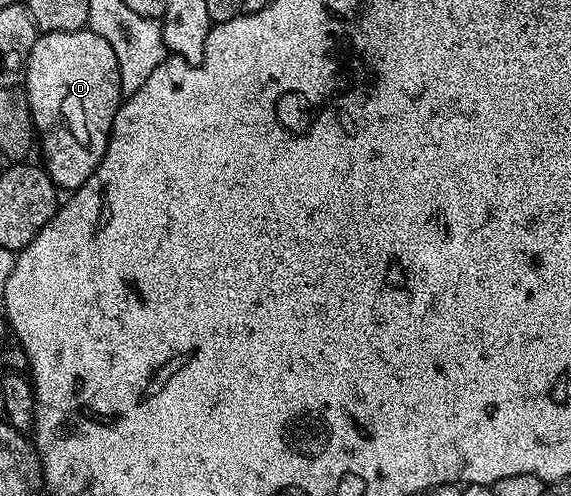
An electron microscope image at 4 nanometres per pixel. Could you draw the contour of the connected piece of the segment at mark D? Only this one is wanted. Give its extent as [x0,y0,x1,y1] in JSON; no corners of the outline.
[24,29,124,193]

